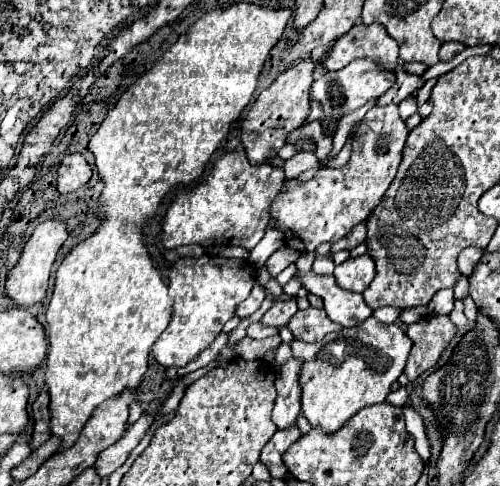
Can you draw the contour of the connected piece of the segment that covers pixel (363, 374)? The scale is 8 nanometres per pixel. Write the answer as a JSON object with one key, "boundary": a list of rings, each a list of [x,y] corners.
{"boundary":[[[372,316],[352,328],[332,332],[314,344],[292,340],[292,354],[304,358],[300,370],[304,416],[312,426],[336,432],[364,406],[386,400],[390,386],[404,372],[410,350],[412,340],[406,336],[404,326],[398,322],[382,324]]]}

